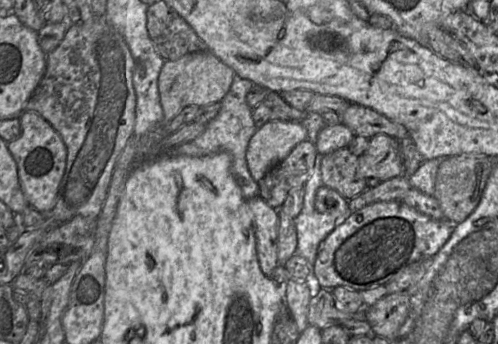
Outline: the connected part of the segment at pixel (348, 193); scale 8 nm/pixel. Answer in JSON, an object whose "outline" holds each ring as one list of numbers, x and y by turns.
{"outline":[[347,147,323,156,320,169,323,186,337,191,348,201,367,189,359,177,358,157]]}

